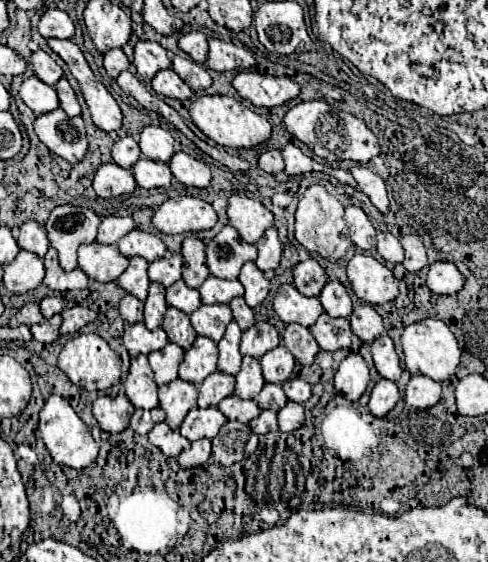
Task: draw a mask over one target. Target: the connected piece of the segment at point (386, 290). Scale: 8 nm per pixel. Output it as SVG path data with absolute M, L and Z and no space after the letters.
M355 255L347 265L347 277L355 295L371 305L385 305L399 295L393 271L371 255Z

